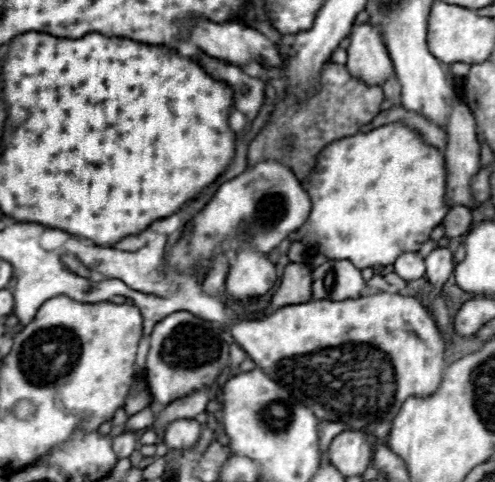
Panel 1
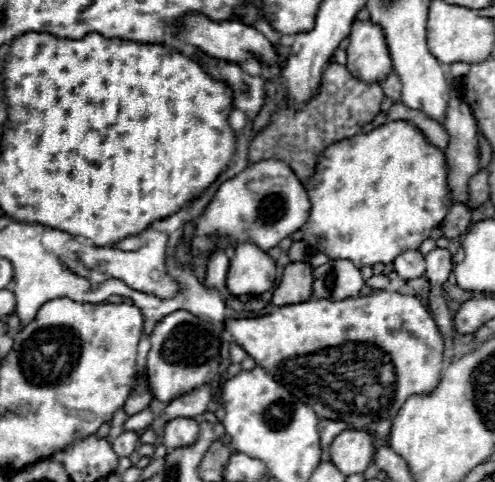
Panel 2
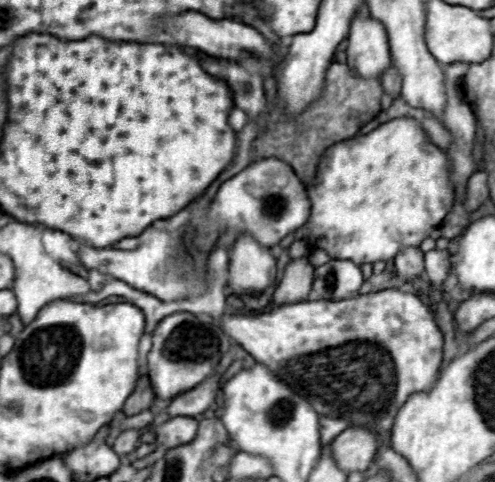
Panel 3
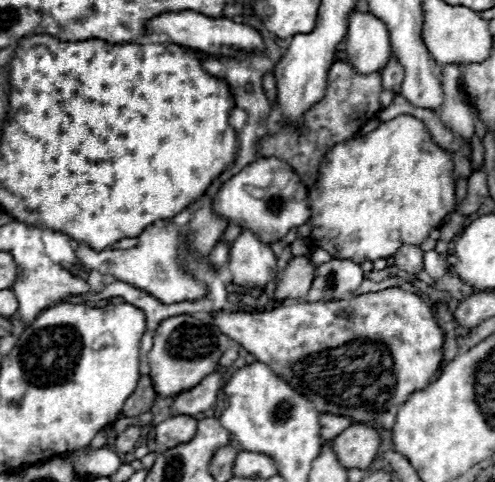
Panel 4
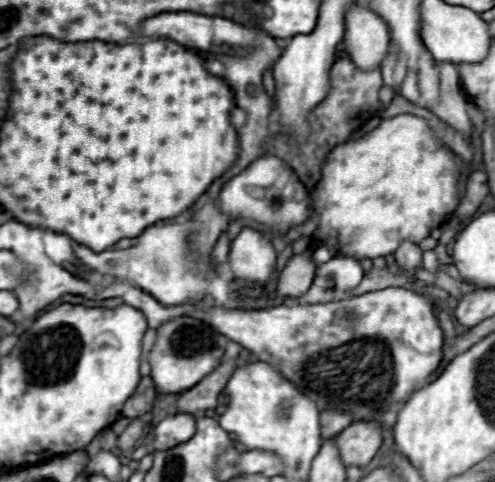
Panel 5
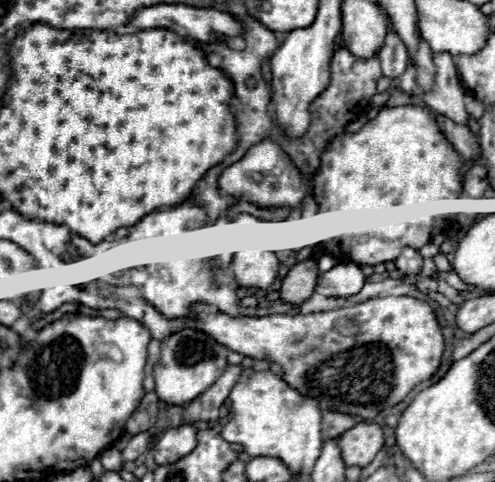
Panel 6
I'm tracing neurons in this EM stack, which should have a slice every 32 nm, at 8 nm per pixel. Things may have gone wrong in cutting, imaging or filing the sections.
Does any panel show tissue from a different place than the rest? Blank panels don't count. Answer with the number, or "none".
none

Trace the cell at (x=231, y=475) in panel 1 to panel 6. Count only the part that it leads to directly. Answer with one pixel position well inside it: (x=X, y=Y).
(x=272, y=469)

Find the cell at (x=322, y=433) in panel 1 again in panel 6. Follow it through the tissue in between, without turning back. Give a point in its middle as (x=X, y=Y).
(x=334, y=424)

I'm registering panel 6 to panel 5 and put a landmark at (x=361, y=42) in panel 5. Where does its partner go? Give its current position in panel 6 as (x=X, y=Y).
(x=360, y=35)

